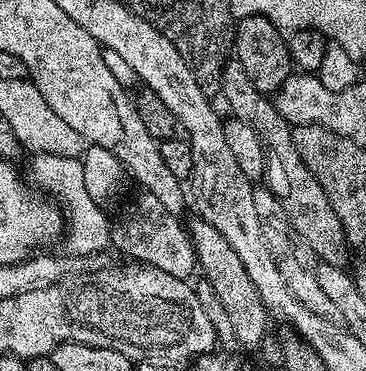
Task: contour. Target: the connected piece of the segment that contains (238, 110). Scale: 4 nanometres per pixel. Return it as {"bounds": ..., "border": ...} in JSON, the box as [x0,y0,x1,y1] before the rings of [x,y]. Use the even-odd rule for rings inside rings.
{"bounds":[221,59,349,266],"border":[[[228,59],[223,68],[223,86],[221,100],[231,107],[230,115],[236,120],[246,122],[257,130],[257,138],[261,138],[261,146],[265,150],[265,187],[281,202],[281,210],[285,210],[287,220],[301,234],[301,238],[313,250],[320,261],[340,266],[347,260],[349,245],[343,229],[341,218],[337,218],[337,210],[329,202],[325,190],[321,190],[321,182],[313,178],[309,166],[297,154],[297,146],[293,142],[292,124],[280,114],[274,99],[268,98],[253,82],[249,82],[249,74],[237,59]]]}

